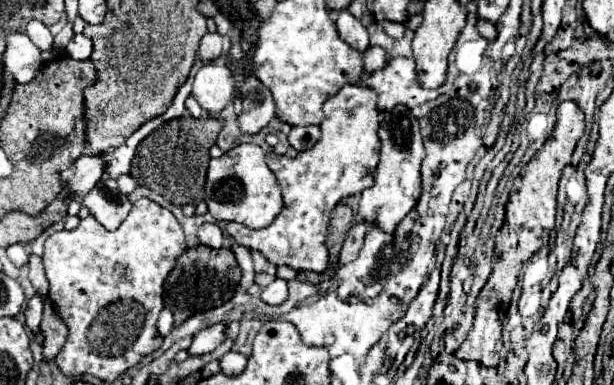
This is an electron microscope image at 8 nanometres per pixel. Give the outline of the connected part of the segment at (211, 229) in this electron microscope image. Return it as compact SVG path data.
M204 223L198 229L198 241L202 245L206 245L206 247L220 249L224 245L224 233L222 233L222 229L216 223Z

